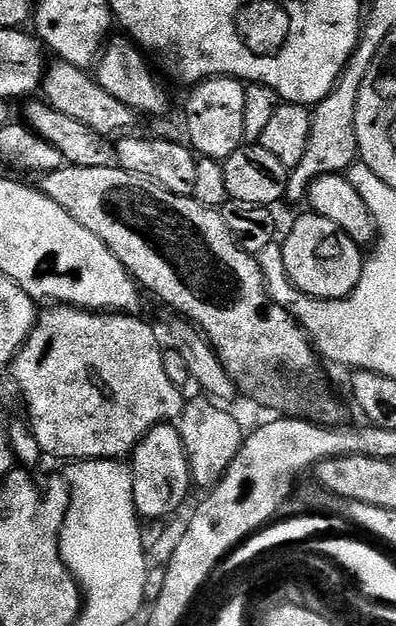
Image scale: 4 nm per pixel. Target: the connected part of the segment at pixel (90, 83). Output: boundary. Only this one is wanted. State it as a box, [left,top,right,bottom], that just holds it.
[42,60,138,138]

